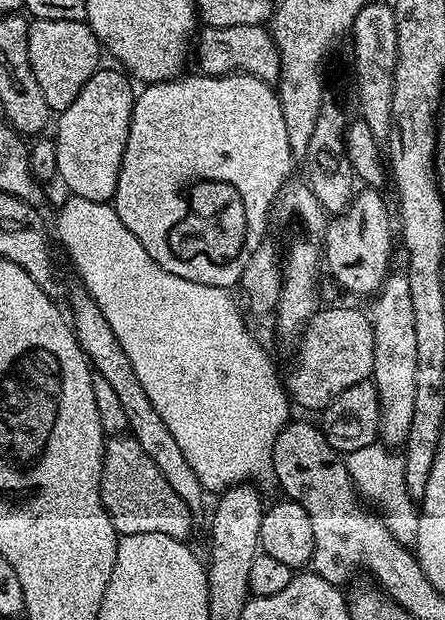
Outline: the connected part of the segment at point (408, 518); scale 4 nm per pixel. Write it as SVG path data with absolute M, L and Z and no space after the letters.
M376 441L365 445L365 449L346 452L345 462L355 490L378 512L389 533L393 533L398 543L414 544L417 537L419 509L416 500L409 497L409 489L405 485L403 455L398 450Z

